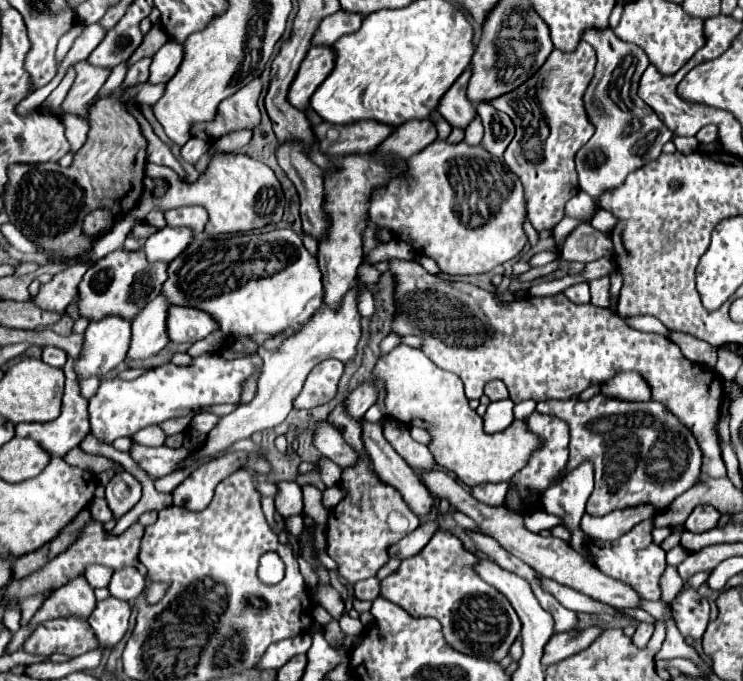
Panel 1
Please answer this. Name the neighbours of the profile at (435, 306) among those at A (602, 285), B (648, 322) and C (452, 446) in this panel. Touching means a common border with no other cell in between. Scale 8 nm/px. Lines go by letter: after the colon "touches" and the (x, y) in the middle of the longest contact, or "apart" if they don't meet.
A: touches (598, 305)
B: touches (641, 330)
C: touches (446, 370)

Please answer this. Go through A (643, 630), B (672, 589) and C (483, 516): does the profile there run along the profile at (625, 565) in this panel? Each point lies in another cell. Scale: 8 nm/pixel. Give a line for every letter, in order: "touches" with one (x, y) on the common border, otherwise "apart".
A: apart
B: touches (660, 581)
C: touches (620, 581)

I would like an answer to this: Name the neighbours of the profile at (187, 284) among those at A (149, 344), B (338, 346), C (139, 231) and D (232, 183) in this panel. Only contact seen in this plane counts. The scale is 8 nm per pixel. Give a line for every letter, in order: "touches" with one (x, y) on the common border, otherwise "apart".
A: touches (166, 299)
B: touches (310, 317)
C: apart
D: touches (230, 232)

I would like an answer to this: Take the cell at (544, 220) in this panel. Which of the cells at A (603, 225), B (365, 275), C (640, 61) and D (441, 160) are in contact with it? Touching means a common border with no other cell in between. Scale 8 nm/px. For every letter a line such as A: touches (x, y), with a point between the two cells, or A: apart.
A: apart
B: apart
C: touches (589, 138)
D: touches (519, 181)

